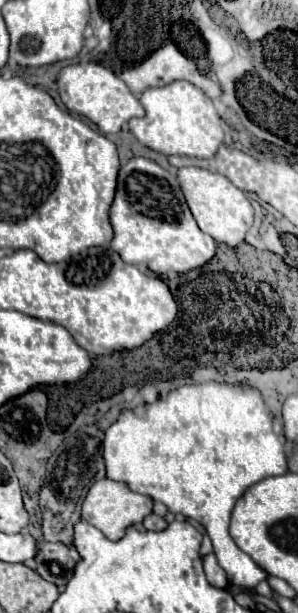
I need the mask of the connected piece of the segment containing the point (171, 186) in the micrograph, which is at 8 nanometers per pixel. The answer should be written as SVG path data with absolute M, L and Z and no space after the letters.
M132 158L120 168L110 224L114 228L110 248L116 250L126 264L144 264L154 274L182 274L204 266L204 262L210 262L216 254L216 242L198 228L178 180L148 158Z

